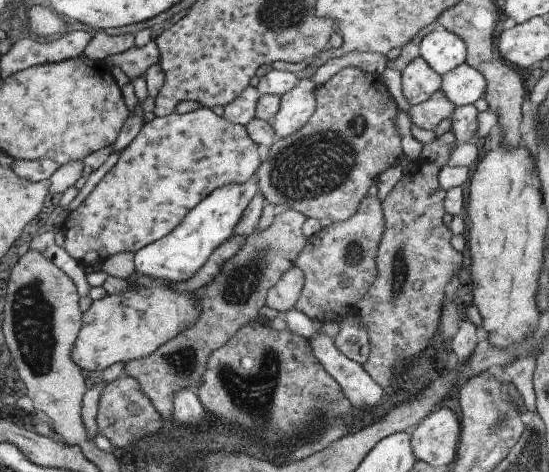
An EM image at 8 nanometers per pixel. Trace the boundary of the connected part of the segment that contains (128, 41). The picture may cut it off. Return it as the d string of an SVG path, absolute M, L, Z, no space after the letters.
M97 31L83 49L84 57L89 60L104 60L108 56L122 53L133 47L133 33L107 35Z

